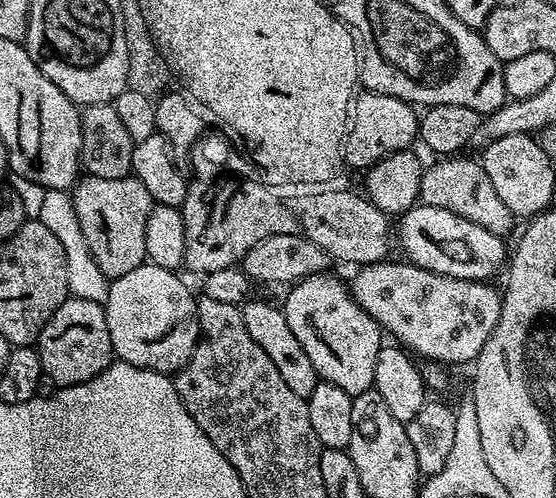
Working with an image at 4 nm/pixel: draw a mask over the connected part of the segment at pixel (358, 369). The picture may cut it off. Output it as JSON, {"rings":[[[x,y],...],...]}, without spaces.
{"rings":[[[331,271],[319,272],[308,276],[304,280],[297,280],[287,289],[288,297],[282,301],[282,307],[286,314],[286,322],[290,322],[290,330],[294,330],[294,338],[298,338],[302,350],[310,358],[317,377],[325,384],[333,384],[352,397],[369,391],[374,385],[374,362],[378,362],[378,354],[382,347],[382,329],[362,306],[358,306],[350,295],[350,288],[338,277],[332,276]]]}

